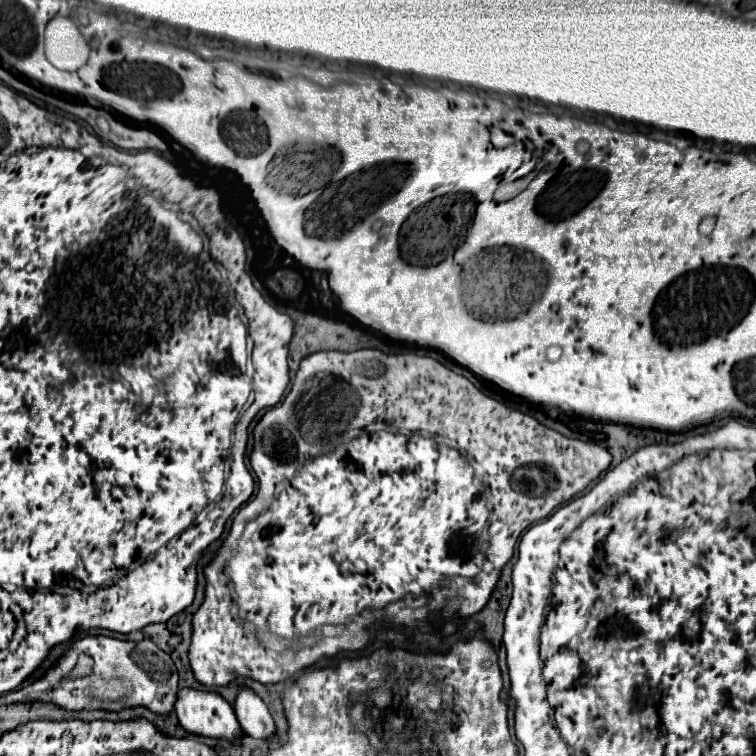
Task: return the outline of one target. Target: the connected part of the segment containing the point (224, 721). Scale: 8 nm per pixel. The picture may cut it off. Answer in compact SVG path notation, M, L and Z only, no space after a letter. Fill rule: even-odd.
M182 688L178 692L176 714L188 734L206 738L224 738L236 742L244 730L236 720L234 708L216 692Z

